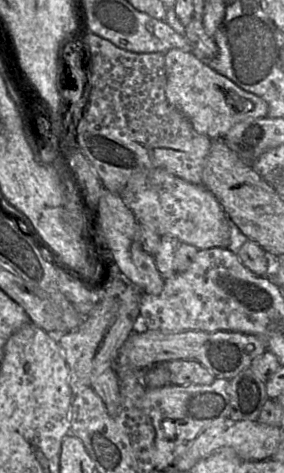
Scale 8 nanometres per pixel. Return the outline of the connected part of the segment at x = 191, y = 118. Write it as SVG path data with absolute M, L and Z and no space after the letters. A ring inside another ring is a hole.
M171 49L165 54L165 94L196 132L210 139L222 139L236 124L267 117L268 106L260 97L247 92L200 61L193 53Z

